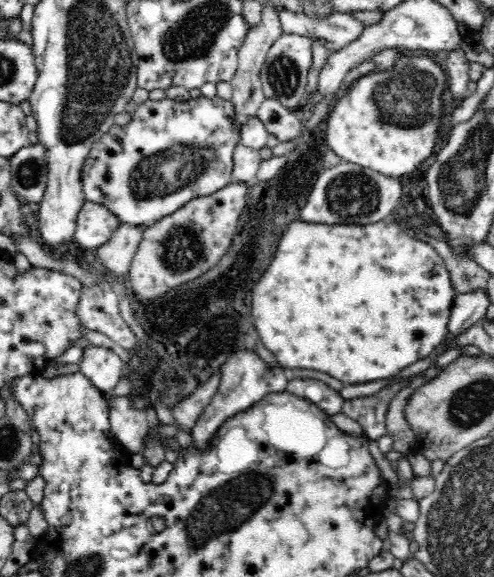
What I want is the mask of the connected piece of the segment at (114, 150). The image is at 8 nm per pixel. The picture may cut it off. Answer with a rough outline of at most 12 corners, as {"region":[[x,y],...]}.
{"region":[[138,104],[93,144],[85,200],[151,225],[232,182],[233,107]]}

